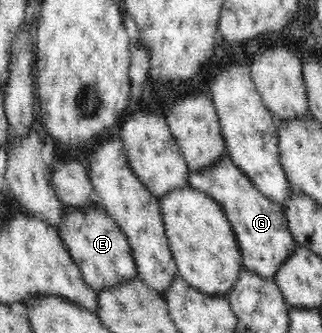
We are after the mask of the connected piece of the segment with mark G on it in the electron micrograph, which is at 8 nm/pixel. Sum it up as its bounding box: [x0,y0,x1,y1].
[190,152,297,280]

